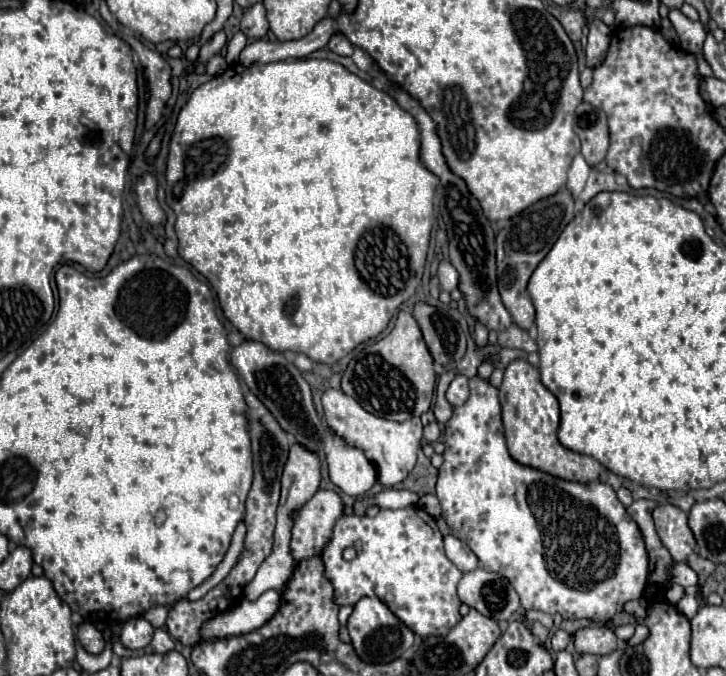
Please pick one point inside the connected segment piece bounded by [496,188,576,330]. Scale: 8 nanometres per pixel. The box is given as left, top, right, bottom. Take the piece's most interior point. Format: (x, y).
(523, 243)

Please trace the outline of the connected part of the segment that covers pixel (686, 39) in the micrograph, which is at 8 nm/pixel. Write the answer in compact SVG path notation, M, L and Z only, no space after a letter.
M670 10L670 22L676 28L678 36L680 36L680 44L686 52L696 54L702 50L702 42L706 40L706 32L702 28L700 22L692 22L688 20L680 10Z

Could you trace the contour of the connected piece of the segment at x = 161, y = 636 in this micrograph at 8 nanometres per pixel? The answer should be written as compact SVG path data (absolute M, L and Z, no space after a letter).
M156 628L154 638L152 638L150 646L146 648L146 652L150 654L150 652L170 652L170 650L174 650L172 636L164 628Z

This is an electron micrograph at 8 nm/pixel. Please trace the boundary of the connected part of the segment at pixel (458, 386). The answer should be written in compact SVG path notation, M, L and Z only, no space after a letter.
M456 374L456 378L450 382L448 392L446 392L446 400L452 406L460 406L464 404L468 398L468 378L462 374Z

